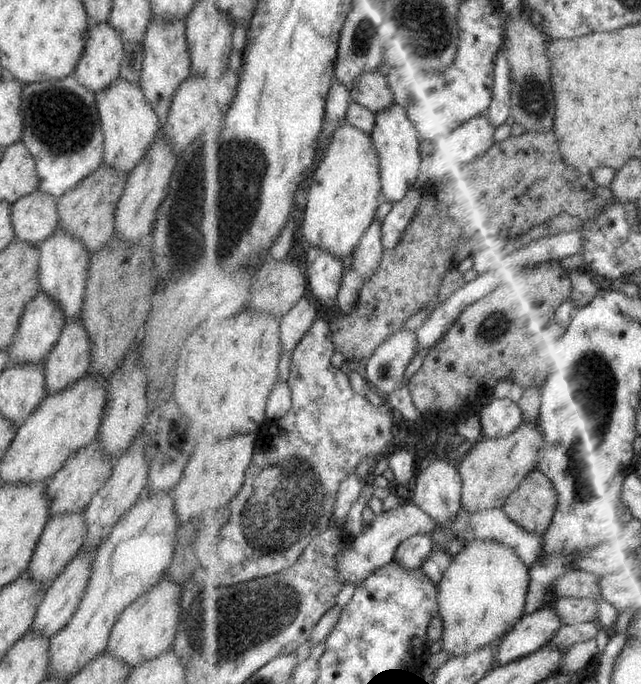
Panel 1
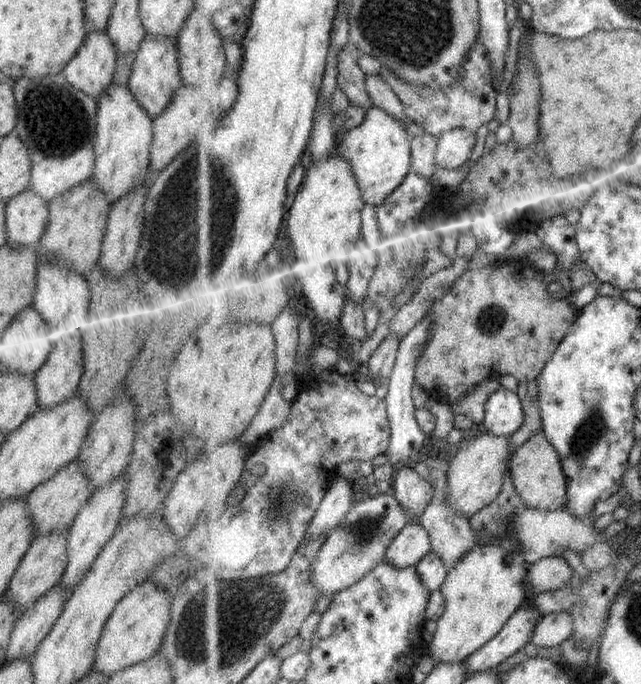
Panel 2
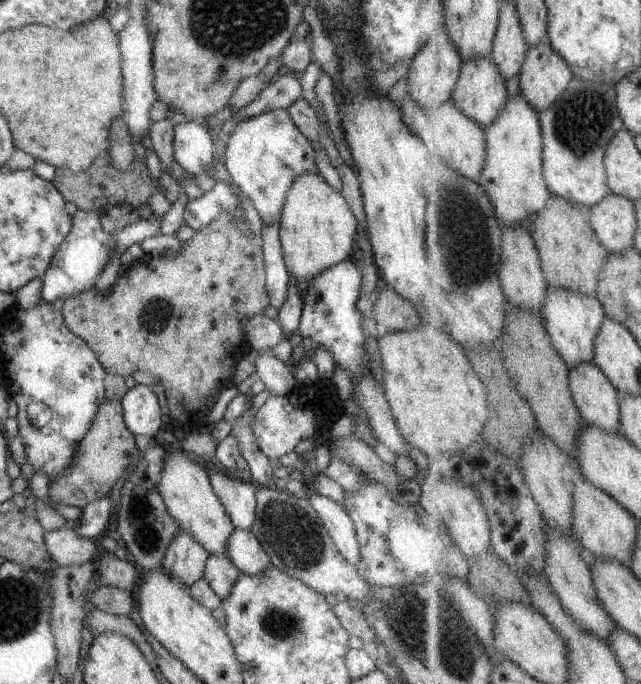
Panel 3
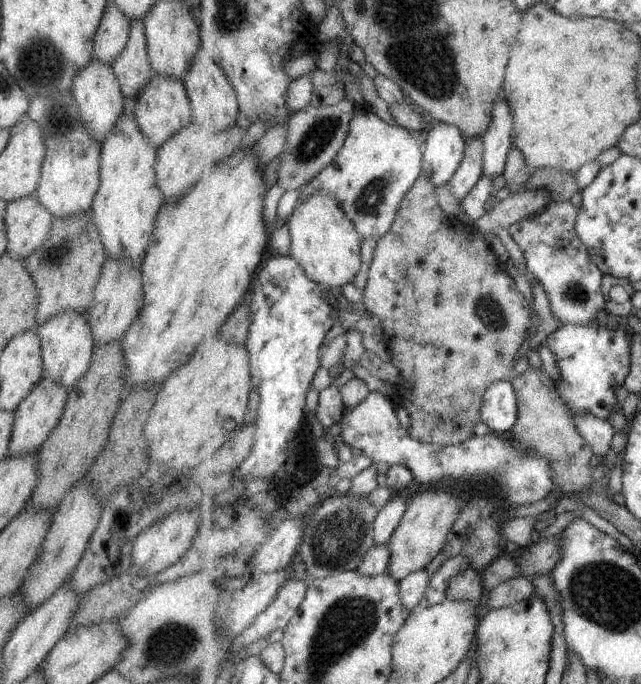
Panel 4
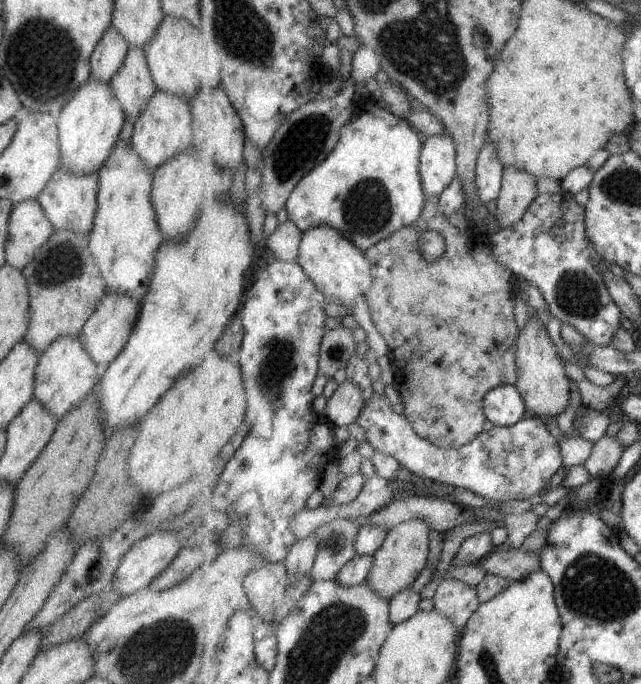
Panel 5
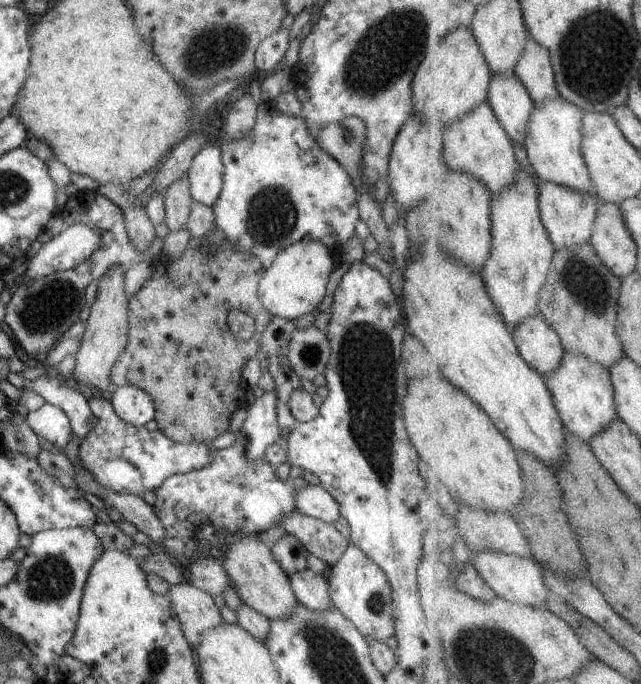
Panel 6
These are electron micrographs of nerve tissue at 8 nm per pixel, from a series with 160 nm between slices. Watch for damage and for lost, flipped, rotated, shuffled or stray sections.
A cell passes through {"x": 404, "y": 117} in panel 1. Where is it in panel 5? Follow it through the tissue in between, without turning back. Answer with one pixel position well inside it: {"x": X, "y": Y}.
{"x": 371, "y": 186}

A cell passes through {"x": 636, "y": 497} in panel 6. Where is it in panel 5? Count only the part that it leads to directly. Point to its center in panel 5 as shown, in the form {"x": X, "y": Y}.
{"x": 32, "y": 428}

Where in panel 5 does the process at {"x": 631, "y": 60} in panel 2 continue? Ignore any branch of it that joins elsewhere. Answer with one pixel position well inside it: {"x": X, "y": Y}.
{"x": 560, "y": 91}

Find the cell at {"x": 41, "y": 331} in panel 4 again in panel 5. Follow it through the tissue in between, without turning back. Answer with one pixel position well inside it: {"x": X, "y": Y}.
{"x": 64, "y": 374}

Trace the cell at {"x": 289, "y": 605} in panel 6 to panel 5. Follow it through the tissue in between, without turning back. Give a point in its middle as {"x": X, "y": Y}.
{"x": 406, "y": 554}

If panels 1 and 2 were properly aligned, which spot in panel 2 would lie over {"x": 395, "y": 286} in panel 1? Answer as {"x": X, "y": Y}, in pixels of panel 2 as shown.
{"x": 396, "y": 280}

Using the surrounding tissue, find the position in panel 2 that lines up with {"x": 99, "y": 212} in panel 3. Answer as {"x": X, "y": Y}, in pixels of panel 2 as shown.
{"x": 544, "y": 208}

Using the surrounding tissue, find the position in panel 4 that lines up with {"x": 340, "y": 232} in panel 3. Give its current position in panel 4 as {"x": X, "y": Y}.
{"x": 300, "y": 232}

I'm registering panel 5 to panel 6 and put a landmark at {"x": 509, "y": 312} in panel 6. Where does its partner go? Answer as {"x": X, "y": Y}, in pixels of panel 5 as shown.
{"x": 131, "y": 312}

